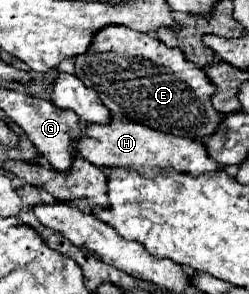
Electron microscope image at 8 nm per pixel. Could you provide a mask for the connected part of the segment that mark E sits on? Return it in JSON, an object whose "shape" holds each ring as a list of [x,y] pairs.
{"shape":[[[107,25],[101,27],[87,49],[87,53],[75,55],[75,75],[91,89],[97,91],[103,105],[113,113],[113,117],[125,119],[125,121],[137,121],[151,129],[167,131],[173,135],[189,137],[195,141],[203,141],[207,135],[211,135],[221,119],[221,113],[211,107],[211,93],[213,85],[207,81],[207,75],[203,69],[199,69],[195,63],[187,61],[183,53],[175,47],[167,47],[159,39],[151,37],[149,33],[133,31],[125,25]]]}

